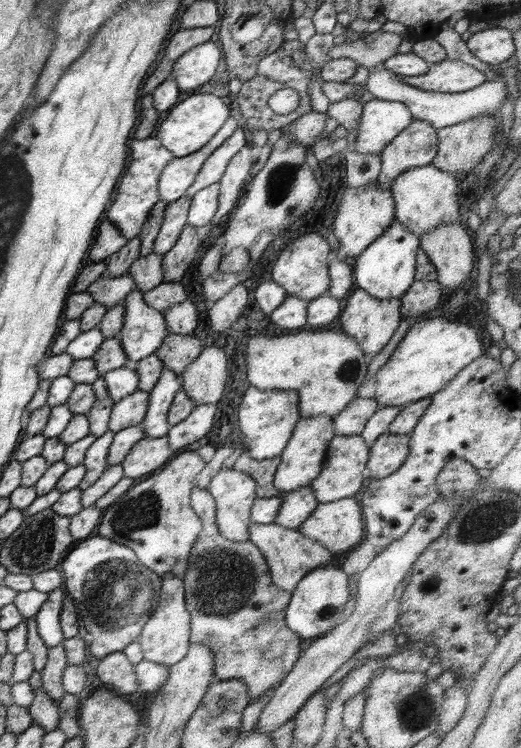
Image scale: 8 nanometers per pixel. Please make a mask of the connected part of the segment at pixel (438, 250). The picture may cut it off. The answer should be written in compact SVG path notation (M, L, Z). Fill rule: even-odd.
M459 221L441 224L419 239L420 248L436 267L436 282L444 290L451 292L467 282L474 268L474 247Z

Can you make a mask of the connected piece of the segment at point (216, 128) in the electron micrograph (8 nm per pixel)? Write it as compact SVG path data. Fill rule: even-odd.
M194 94L190 98L182 98L170 110L166 120L160 122L160 128L156 132L157 139L162 146L174 154L175 158L183 158L198 152L222 129L228 120L230 111L222 98L210 94Z

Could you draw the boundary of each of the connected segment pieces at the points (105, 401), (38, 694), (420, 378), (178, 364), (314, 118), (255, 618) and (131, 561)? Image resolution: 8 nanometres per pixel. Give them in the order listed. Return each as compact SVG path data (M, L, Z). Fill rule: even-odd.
M98 377L91 385L95 392L96 402L86 415L89 420L89 431L98 438L109 431L110 415L115 403L110 398L102 377Z
M35 671L27 681L32 687L34 700L27 707L33 722L39 724L45 732L52 732L58 729L60 711L58 703L54 702L46 692L44 692L41 680L41 672Z
M446 317L426 318L411 325L407 333L390 355L384 366L377 370L376 390L373 399L382 407L409 405L420 399L431 397L435 392L445 388L465 366L468 366L480 355L485 354L484 340L480 334L466 323L452 322Z
M170 333L153 353L157 356L160 367L169 368L180 375L201 354L204 347L200 341L194 334Z
M314 110L300 115L294 123L282 128L282 134L305 148L310 148L325 131L326 116L325 110Z
M194 487L190 506L202 519L202 530L192 545L188 566L184 572L186 610L191 620L191 644L210 647L214 655L214 675L217 680L240 680L246 684L253 701L272 686L278 686L294 668L302 653L302 640L290 631L285 622L285 611L291 600L291 592L283 591L272 582L269 566L262 551L253 543L227 539L215 521L216 501L207 489Z
M92 536L78 541L62 561L63 588L72 596L76 610L81 618L80 636L86 640L86 648L97 659L103 659L111 652L124 651L132 642L137 641L144 624L158 607L161 576L144 566L135 552L126 545L115 543L105 536Z

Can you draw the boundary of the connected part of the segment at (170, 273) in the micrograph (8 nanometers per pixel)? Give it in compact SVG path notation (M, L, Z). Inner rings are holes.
M186 223L176 244L162 256L165 281L179 282L181 280L187 268L196 258L201 242L196 227Z

